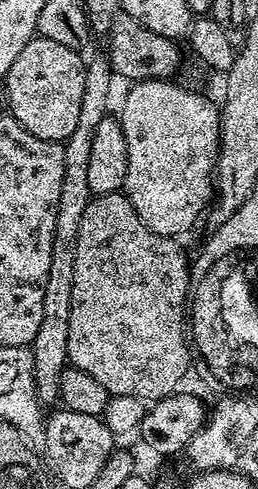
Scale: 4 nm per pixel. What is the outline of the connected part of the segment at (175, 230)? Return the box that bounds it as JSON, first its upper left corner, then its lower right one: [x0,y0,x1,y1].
[118,79,220,238]

